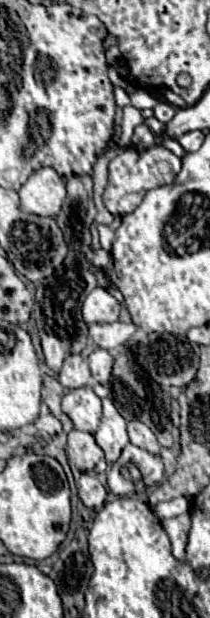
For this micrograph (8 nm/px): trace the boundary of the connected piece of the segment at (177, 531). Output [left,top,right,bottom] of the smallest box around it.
[162,515,190,559]

